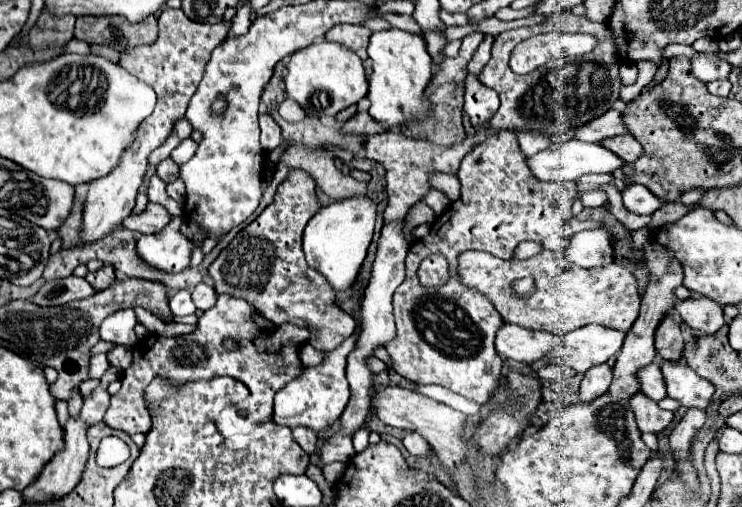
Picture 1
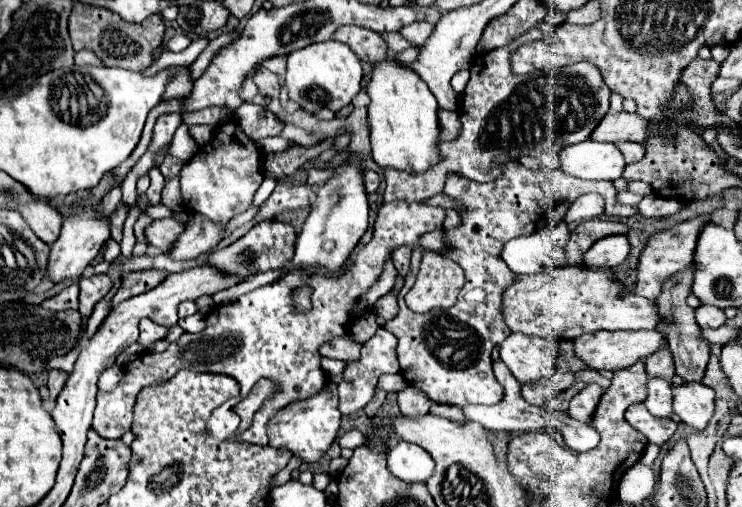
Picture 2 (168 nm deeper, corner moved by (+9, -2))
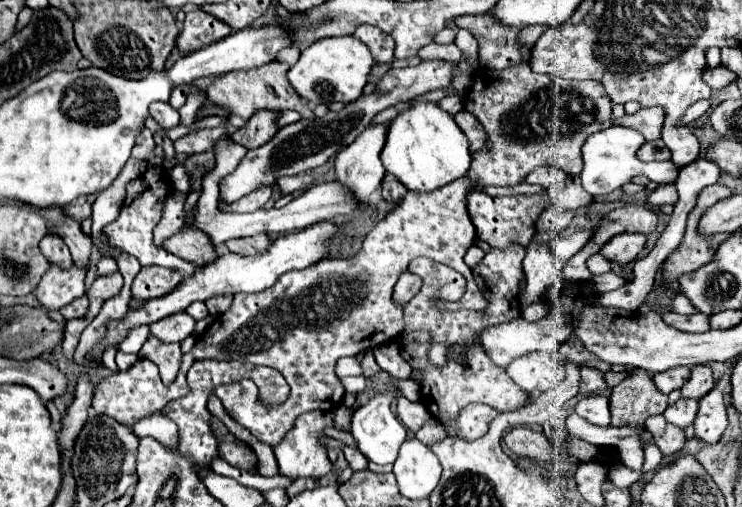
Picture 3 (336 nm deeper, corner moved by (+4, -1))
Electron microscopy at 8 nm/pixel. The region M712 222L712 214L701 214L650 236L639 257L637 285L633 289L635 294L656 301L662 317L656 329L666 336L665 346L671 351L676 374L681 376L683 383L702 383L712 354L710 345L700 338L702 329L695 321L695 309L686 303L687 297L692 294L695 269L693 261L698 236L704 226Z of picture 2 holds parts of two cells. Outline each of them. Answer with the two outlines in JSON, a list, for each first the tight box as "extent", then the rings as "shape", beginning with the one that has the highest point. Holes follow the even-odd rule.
[{"extent":[633,214,712,301],"shape":[[[701,214],[696,218],[675,224],[669,229],[661,231],[649,237],[649,242],[641,251],[637,271],[637,285],[633,292],[637,295],[656,301],[660,296],[661,286],[675,272],[687,268],[694,261],[694,253],[697,247],[698,236],[706,224],[712,223],[712,214]]]},{"extent":[656,263,711,383],"shape":[[[694,263],[688,264],[687,268],[675,272],[673,276],[665,280],[661,286],[660,296],[657,297],[656,306],[662,321],[656,327],[666,336],[666,347],[671,351],[676,368],[676,374],[681,376],[683,383],[699,382],[705,376],[707,363],[711,357],[710,345],[700,338],[701,327],[695,321],[695,309],[686,303],[687,297],[692,294],[694,279]]]}]

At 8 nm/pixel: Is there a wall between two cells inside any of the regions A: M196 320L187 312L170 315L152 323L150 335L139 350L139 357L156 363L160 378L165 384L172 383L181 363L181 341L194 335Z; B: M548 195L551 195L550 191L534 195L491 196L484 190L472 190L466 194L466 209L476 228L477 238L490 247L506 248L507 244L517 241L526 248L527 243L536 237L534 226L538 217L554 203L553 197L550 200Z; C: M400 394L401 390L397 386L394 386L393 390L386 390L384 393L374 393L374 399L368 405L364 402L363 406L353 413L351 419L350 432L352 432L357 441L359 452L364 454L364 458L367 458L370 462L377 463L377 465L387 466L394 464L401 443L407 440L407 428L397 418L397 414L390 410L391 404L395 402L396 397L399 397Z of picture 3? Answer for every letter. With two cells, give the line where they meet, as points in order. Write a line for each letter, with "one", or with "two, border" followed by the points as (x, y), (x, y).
A: two, border (150, 334), (165, 342), (179, 342)
B: one
C: one

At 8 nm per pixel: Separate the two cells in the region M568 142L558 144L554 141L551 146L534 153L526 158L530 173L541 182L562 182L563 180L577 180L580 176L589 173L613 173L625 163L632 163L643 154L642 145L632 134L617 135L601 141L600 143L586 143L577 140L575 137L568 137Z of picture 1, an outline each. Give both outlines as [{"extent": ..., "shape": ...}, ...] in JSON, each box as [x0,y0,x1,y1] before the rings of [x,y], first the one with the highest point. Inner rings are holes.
[{"extent":[599,133,643,163],"shape":[[[629,133],[607,138],[605,141],[601,141],[599,145],[616,154],[624,163],[632,163],[643,154],[642,145]]]},{"extent":[526,137,625,182],"shape":[[[568,137],[568,139],[568,142],[564,142],[564,144],[558,144],[558,141],[554,141],[551,146],[526,158],[528,169],[530,169],[530,173],[533,173],[534,178],[541,180],[541,182],[576,181],[584,174],[613,173],[618,168],[622,169],[622,165],[625,164],[621,158],[599,143],[581,142],[575,137]]]}]

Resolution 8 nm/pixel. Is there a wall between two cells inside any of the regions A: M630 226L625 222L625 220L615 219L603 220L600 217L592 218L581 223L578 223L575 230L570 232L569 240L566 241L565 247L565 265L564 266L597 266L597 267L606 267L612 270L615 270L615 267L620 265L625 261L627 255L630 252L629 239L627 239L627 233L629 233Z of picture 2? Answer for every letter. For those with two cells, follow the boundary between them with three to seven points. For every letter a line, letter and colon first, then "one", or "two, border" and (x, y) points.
A: two, border (625, 235), (614, 233), (601, 237), (582, 256), (584, 264)

